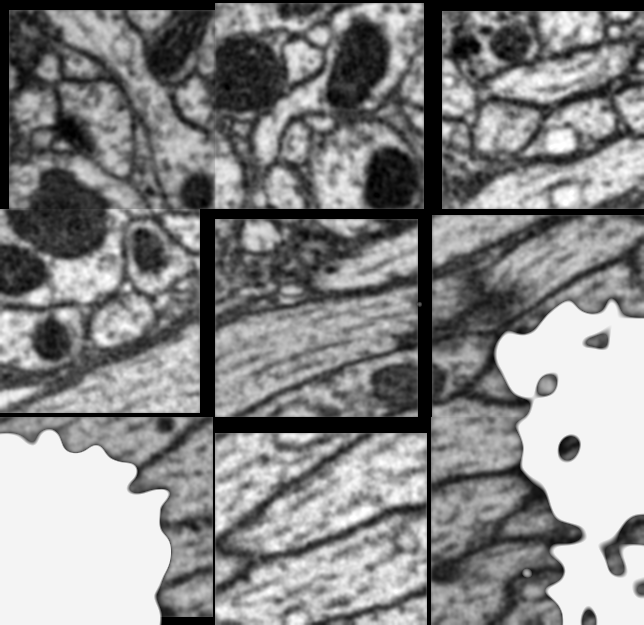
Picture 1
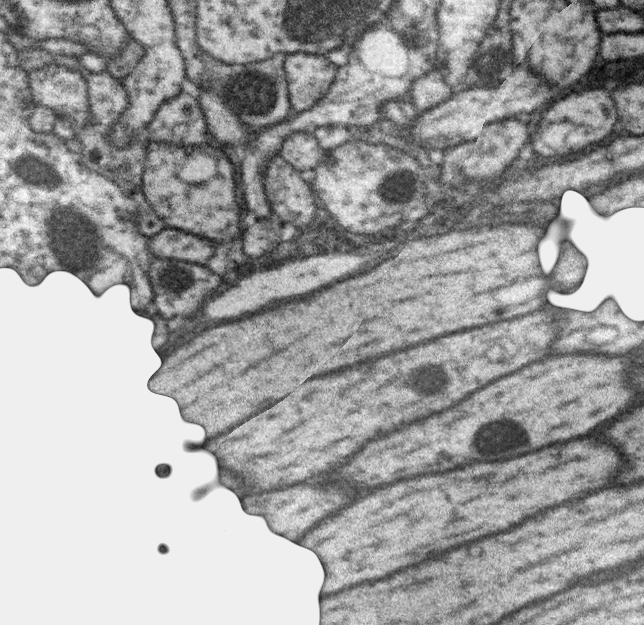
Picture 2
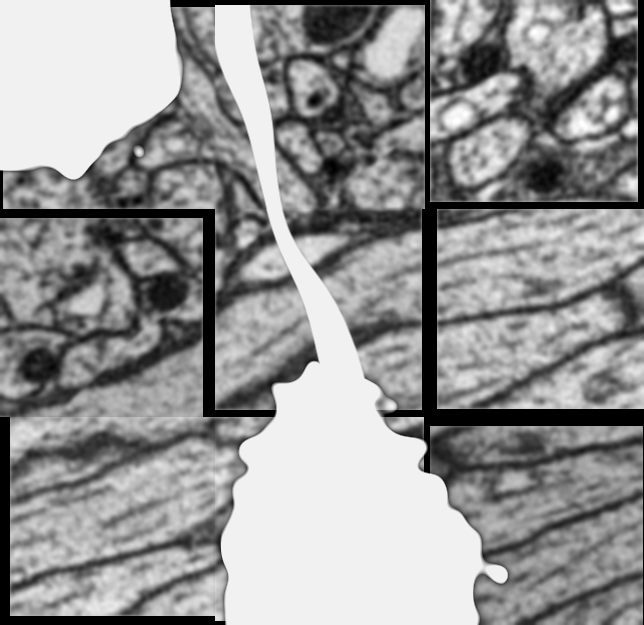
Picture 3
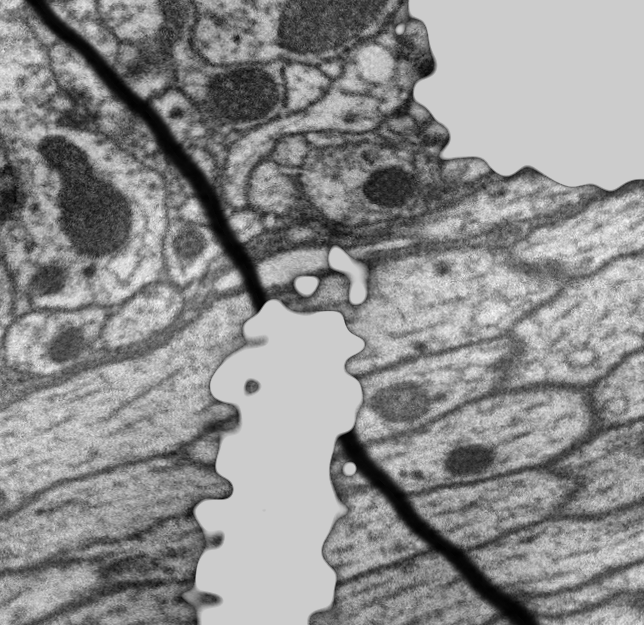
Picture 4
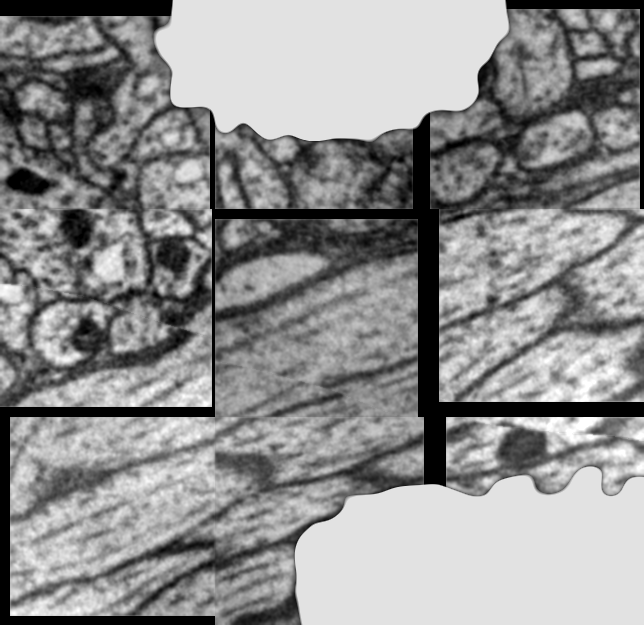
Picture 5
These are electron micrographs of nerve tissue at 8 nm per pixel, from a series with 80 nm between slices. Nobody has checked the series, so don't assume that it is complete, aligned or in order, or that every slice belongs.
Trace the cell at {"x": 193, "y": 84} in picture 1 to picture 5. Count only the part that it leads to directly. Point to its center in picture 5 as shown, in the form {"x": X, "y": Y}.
{"x": 171, "y": 132}

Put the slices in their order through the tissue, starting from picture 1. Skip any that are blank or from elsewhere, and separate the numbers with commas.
1, 4, 2, 5, 3

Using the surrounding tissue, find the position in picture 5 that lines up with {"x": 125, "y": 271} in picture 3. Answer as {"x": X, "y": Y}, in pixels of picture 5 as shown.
{"x": 140, "y": 239}

